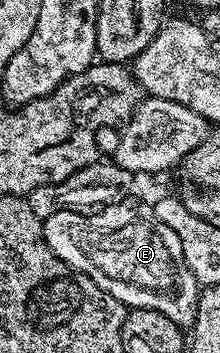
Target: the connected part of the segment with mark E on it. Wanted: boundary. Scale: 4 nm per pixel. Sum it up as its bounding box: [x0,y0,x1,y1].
[43,201,199,327]

